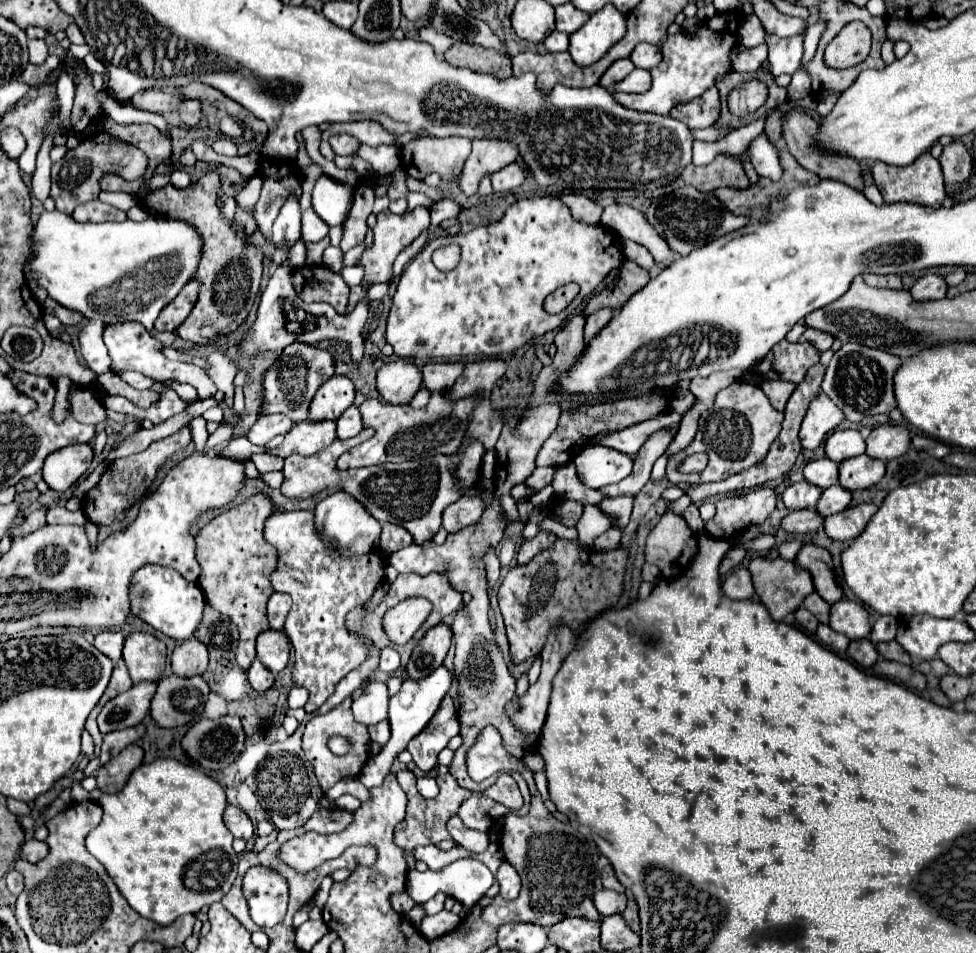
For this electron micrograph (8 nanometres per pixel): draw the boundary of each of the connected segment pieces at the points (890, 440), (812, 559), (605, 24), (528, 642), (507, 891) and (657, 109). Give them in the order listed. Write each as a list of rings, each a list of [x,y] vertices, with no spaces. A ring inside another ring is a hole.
[[[883,424],[871,430],[867,438],[867,454],[871,458],[889,462],[903,456],[911,446],[909,430],[901,424]]]
[[[805,544],[799,550],[795,562],[811,572],[813,582],[815,582],[815,590],[823,600],[827,600],[829,604],[835,604],[835,602],[839,602],[843,598],[843,590],[837,584],[833,568],[829,564],[831,562],[829,550],[821,548],[821,546]]]
[[[607,4],[591,14],[583,28],[569,36],[569,54],[577,66],[591,66],[603,58],[607,50],[625,36],[625,32],[625,16],[613,4]]]
[[[557,538],[551,548],[533,556],[529,564],[515,566],[503,578],[497,592],[513,662],[523,662],[541,654],[547,632],[551,632],[559,620],[579,630],[587,620],[613,608],[623,592],[627,558],[629,550],[623,546],[599,552],[593,548],[581,548],[571,540]]]
[[[503,862],[495,874],[499,886],[501,886],[501,896],[507,898],[507,900],[513,900],[519,896],[519,890],[521,890],[521,880],[519,880],[519,874],[515,872],[515,868],[511,868],[511,864]]]
[[[719,14],[713,16],[711,20],[703,22],[701,28],[693,34],[687,36],[685,32],[671,34],[667,36],[661,52],[663,52],[663,62],[651,70],[653,76],[653,86],[645,94],[623,94],[623,92],[613,92],[615,100],[623,104],[625,108],[637,110],[637,112],[651,112],[651,114],[669,114],[669,110],[677,104],[689,102],[697,96],[701,96],[707,88],[711,88],[717,80],[717,76],[725,74],[731,70],[729,64],[729,52],[733,50],[737,42],[737,26],[739,26],[739,14]]]

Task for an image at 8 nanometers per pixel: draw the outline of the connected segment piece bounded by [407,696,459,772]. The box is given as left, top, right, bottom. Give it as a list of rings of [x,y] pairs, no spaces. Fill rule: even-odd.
[[[451,696],[443,698],[443,704],[439,704],[439,712],[435,712],[435,720],[415,736],[407,750],[413,754],[415,764],[429,772],[437,764],[437,754],[447,746],[447,742],[459,734],[459,722],[457,722],[457,710]]]

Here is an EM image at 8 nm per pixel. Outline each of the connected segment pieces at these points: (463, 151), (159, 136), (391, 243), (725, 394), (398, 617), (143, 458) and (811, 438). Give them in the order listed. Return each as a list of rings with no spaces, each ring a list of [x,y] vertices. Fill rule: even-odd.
[[[419,138],[403,146],[403,168],[415,180],[423,180],[429,172],[439,172],[443,180],[453,180],[459,176],[469,154],[471,140],[467,138]]]
[[[105,122],[105,132],[111,134],[117,140],[135,144],[141,148],[149,158],[149,168],[145,178],[153,176],[153,170],[159,166],[159,162],[165,162],[167,150],[173,148],[171,136],[157,130],[151,124],[117,124],[117,122]]]
[[[419,206],[413,212],[405,212],[405,214],[393,214],[389,210],[379,212],[377,214],[377,226],[375,226],[375,244],[363,252],[361,256],[361,266],[365,268],[365,278],[363,282],[367,286],[375,284],[375,282],[385,282],[391,278],[391,268],[393,262],[397,258],[397,254],[409,246],[425,228],[429,226],[429,210]]]
[[[737,380],[737,382],[733,382],[733,386],[729,386],[717,394],[715,406],[711,410],[701,414],[699,430],[697,430],[693,444],[685,452],[681,452],[669,460],[667,478],[673,484],[699,484],[699,482],[719,482],[719,480],[725,480],[727,476],[747,470],[765,458],[765,454],[769,452],[769,446],[779,436],[781,422],[783,422],[783,412],[779,412],[771,406],[771,402],[767,400],[767,396],[763,394],[763,390],[759,386]],[[695,452],[709,454],[707,468],[699,474],[681,472],[679,464],[683,462],[683,456],[689,456]]]
[[[407,598],[383,616],[383,630],[393,644],[407,644],[431,612],[427,598]]]
[[[179,430],[163,440],[153,442],[145,452],[115,460],[113,466],[109,464],[105,474],[101,476],[101,482],[97,488],[93,488],[85,498],[83,498],[83,512],[87,514],[87,518],[93,524],[113,524],[113,522],[121,522],[125,512],[143,496],[143,492],[147,492],[155,480],[155,474],[159,470],[159,466],[173,456],[173,452],[183,450],[187,444],[191,442],[191,432],[189,430]]]
[[[819,394],[811,402],[811,408],[807,410],[805,420],[801,424],[799,438],[803,448],[815,450],[829,434],[829,430],[833,430],[841,420],[843,420],[843,412],[825,394]]]

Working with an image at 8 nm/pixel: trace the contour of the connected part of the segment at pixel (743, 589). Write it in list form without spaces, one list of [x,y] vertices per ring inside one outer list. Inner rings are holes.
[[[737,568],[733,570],[725,582],[723,582],[723,592],[731,598],[731,600],[749,600],[755,594],[753,588],[753,580],[747,568]]]

